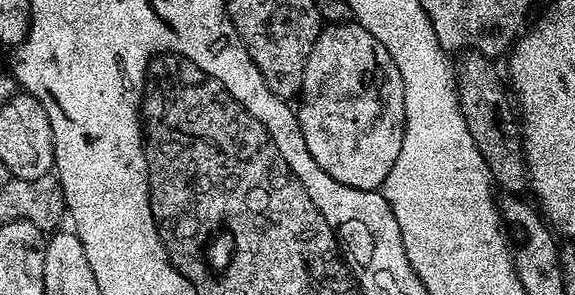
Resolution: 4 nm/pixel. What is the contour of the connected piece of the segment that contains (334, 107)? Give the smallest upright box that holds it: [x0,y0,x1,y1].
[297,20,405,190]

